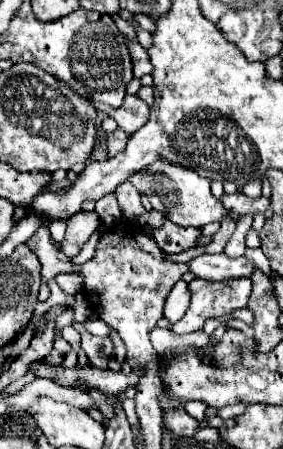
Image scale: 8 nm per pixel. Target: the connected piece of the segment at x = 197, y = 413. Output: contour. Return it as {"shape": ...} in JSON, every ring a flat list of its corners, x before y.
{"shape":[[187,402,185,404,185,412,199,422,205,418,205,410,207,410,207,406,203,406,203,402]]}

